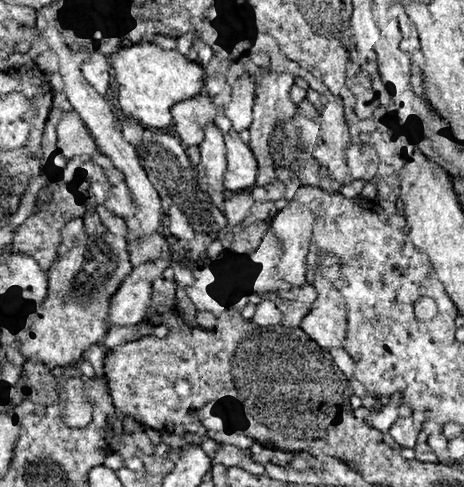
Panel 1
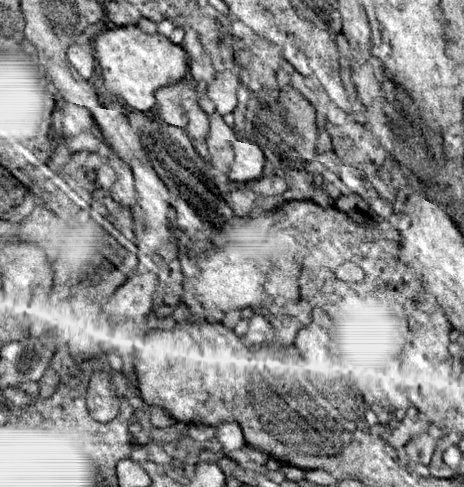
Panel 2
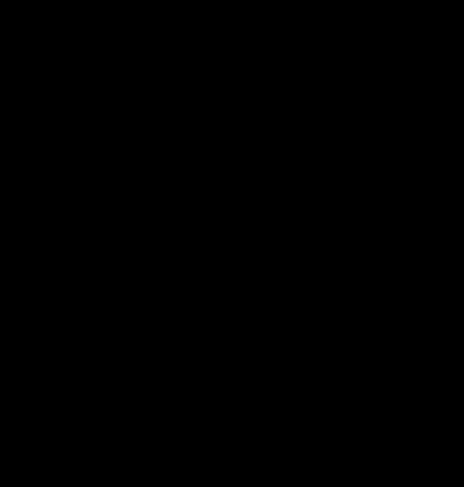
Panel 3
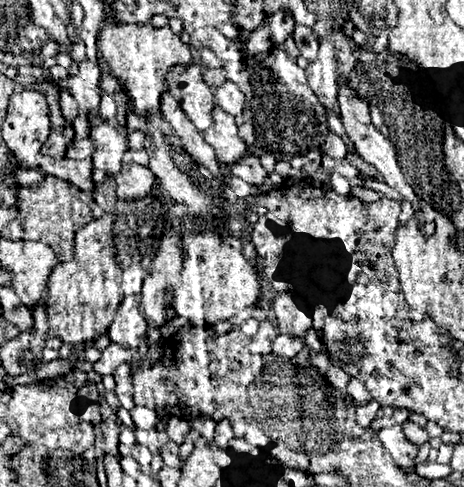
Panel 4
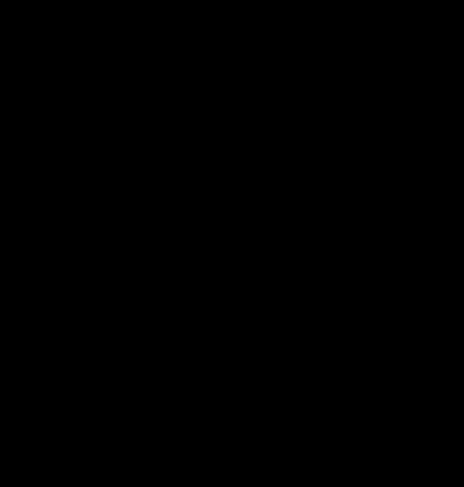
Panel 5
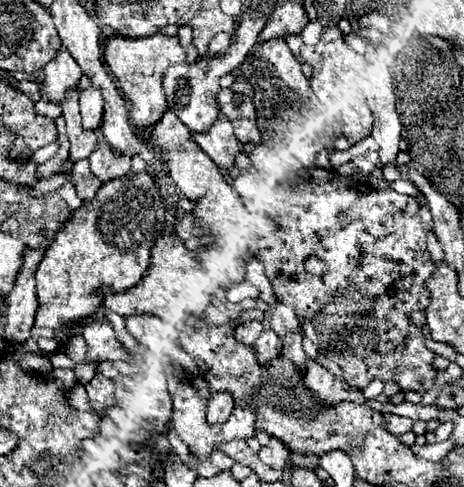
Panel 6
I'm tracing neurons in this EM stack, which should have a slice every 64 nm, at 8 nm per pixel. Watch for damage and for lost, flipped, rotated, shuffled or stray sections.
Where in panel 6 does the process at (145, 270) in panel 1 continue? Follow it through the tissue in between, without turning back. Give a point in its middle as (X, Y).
(101, 339)

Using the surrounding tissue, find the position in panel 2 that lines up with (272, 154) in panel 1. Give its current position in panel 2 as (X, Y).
(256, 137)

